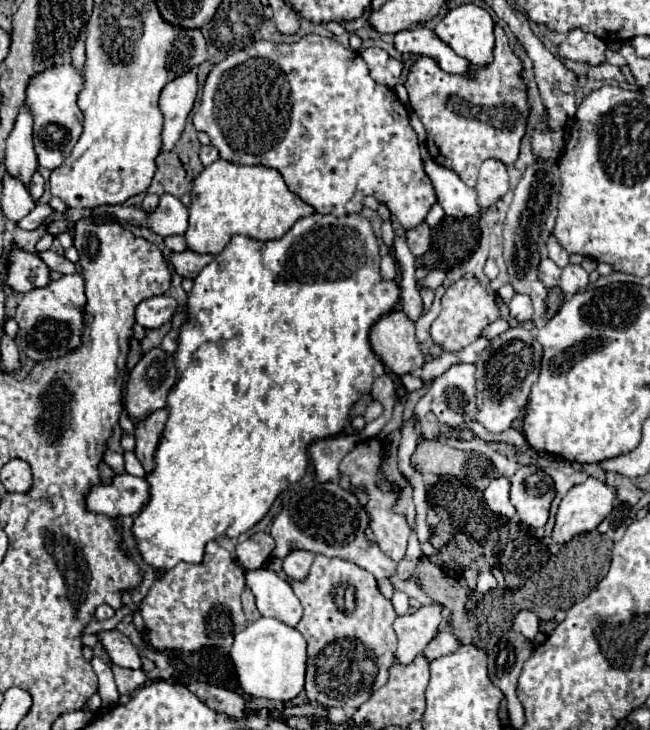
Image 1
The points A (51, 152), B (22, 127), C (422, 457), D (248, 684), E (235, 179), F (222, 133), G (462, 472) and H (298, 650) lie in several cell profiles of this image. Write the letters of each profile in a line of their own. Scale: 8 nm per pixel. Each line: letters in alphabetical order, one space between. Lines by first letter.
A
B
C G
D H
E
F

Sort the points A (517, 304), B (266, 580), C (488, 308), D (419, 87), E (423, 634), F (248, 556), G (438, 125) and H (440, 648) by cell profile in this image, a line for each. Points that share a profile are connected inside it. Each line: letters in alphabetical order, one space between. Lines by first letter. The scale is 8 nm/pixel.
A
B
C
D G
E
F
H

